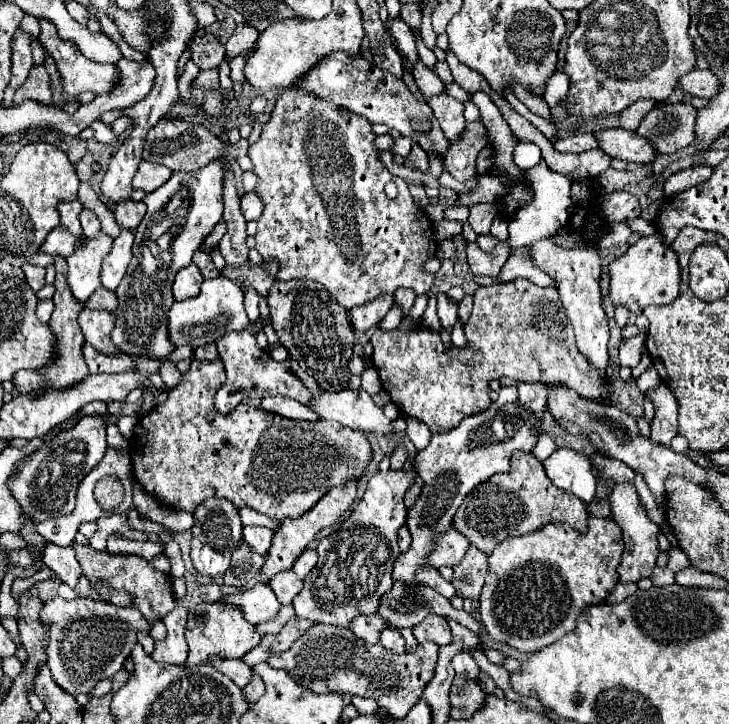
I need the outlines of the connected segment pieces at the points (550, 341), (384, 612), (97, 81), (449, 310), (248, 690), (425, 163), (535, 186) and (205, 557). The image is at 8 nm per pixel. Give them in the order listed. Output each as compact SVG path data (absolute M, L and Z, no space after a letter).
M515 279L509 283L497 283L491 287L479 287L475 293L475 305L471 317L465 325L465 335L469 341L467 349L451 347L447 353L443 349L441 337L427 327L417 327L411 331L381 331L375 329L371 335L373 345L373 367L379 371L383 389L391 395L393 403L407 417L417 417L423 421L431 433L443 433L461 423L467 415L475 415L479 411L489 409L489 381L499 379L503 375L527 381L527 383L561 383L577 391L587 399L603 399L609 401L611 385L605 371L595 371L587 357L579 357L579 349L575 347L575 333L571 321L567 319L559 293L555 287L537 287L529 279Z
M395 583L393 589L383 597L379 607L379 617L385 619L391 627L415 627L419 625L429 613L443 615L447 619L457 619L463 627L469 627L473 633L479 635L479 623L467 611L453 609L447 597L439 595L427 585L417 587L403 587L403 583Z
M41 21L41 33L39 33L37 39L43 45L43 49L53 57L53 61L57 65L57 71L61 75L63 91L69 93L71 97L75 97L75 95L79 95L83 91L105 93L105 91L109 91L117 83L117 67L115 65L101 65L101 63L95 63L95 61L83 57L83 53L79 53L79 49L75 49L73 43L59 39L57 29L51 27L49 21Z
M439 293L437 295L437 313L439 313L439 319L441 319L441 325L451 333L455 323L457 323L457 303L449 301L447 295Z
M253 675L253 681L251 681L251 685L247 685L247 687L243 689L243 695L249 699L249 705L253 705L253 703L257 703L257 699L263 695L263 691L265 691L265 685L261 683L259 675Z
M415 143L413 149L411 149L411 153L409 153L409 163L411 163L415 169L427 173L427 169L429 169L429 155Z
M541 161L539 165L535 165L533 169L529 169L525 173L525 181L531 185L535 195L533 195L533 201L529 205L517 209L517 213L509 221L509 245L512 253L521 245L529 245L533 241L547 239L547 237L555 235L559 225L563 227L573 213L573 203L571 203L571 195L569 195L569 189L571 189L571 179L569 177L551 171Z
M211 497L205 499L199 509L193 513L195 517L195 525L193 525L193 537L191 537L191 559L193 559L193 567L197 569L197 573L201 575L209 575L209 577L217 577L223 575L229 567L231 561L231 553L241 545L241 519L237 509L227 501L227 499L219 499L219 497Z

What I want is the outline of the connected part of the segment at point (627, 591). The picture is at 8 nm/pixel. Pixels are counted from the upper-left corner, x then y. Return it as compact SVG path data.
M617 583L615 585L615 589L613 589L613 595L611 597L607 597L607 605L613 605L613 603L621 603L621 601L625 601L629 595L633 595L637 591L637 585L633 585L633 583Z

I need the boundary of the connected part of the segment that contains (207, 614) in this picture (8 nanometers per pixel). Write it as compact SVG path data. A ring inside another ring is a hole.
M199 603L189 611L187 627L185 627L185 637L189 643L189 657L187 657L187 667L189 665L201 665L207 663L209 657L219 657L219 659L243 659L247 651L259 645L261 635L255 631L255 625L247 623L243 619L243 613L233 607L233 605L221 605L221 603Z

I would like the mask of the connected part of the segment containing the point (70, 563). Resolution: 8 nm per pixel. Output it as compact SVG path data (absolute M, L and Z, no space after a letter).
M71 547L67 549L45 549L45 565L55 571L63 583L67 583L71 589L77 587L81 577L81 565L75 559L75 553Z

